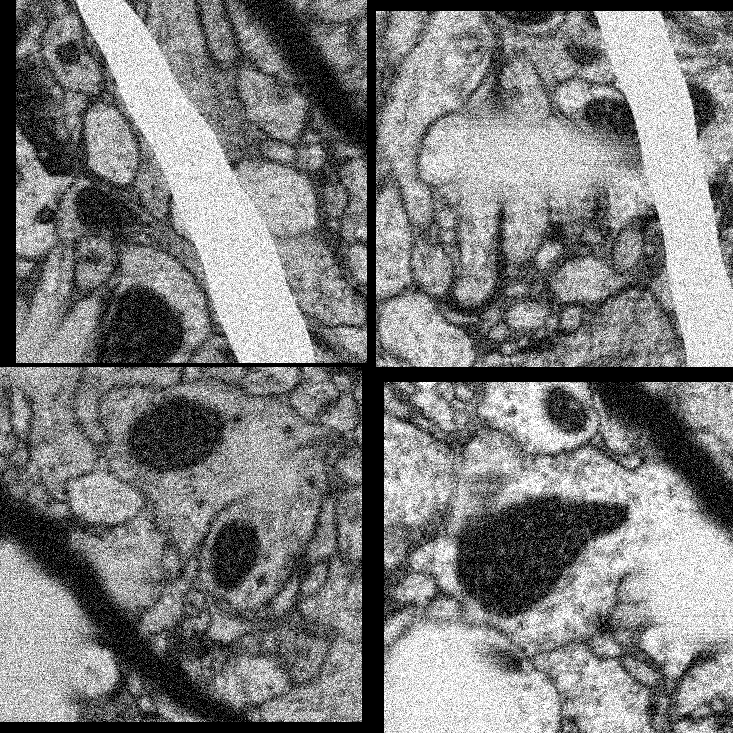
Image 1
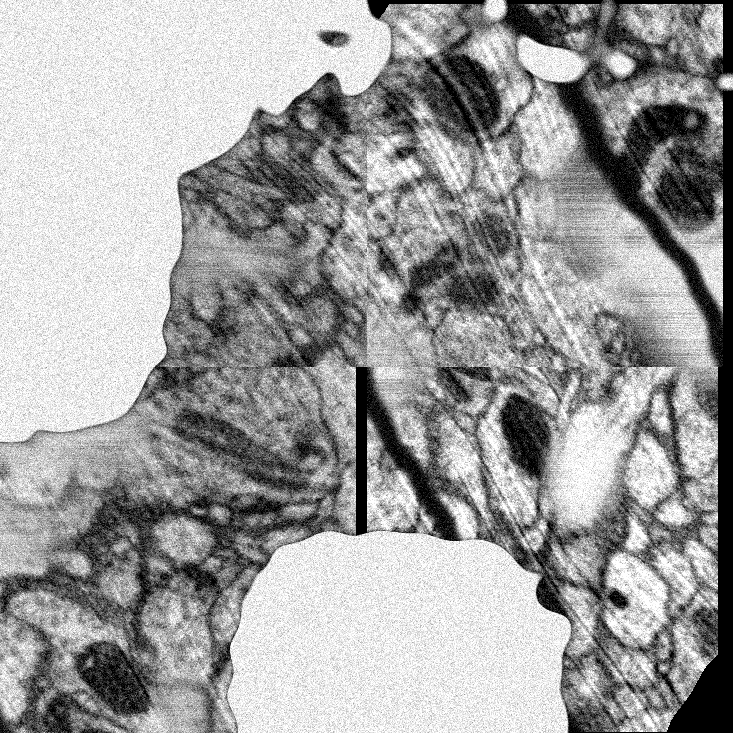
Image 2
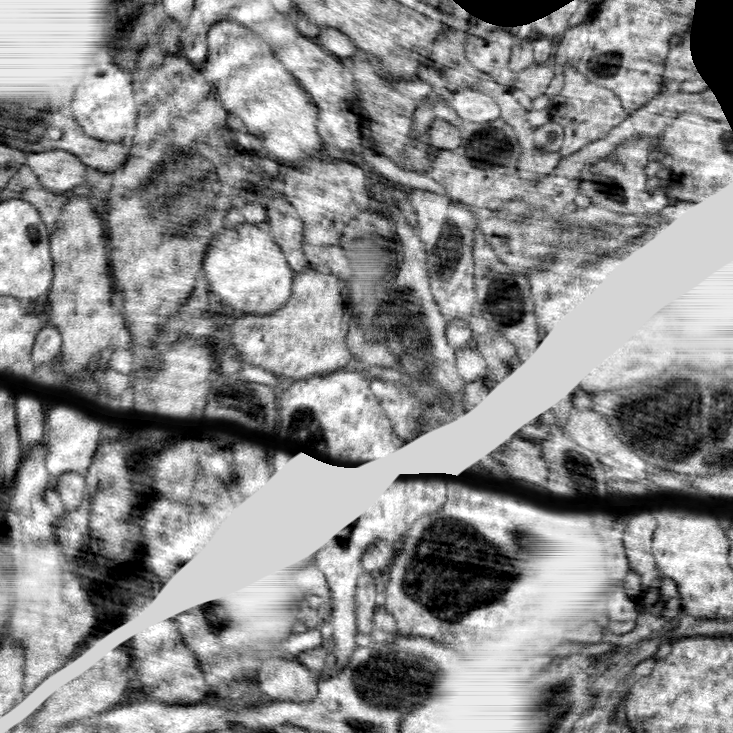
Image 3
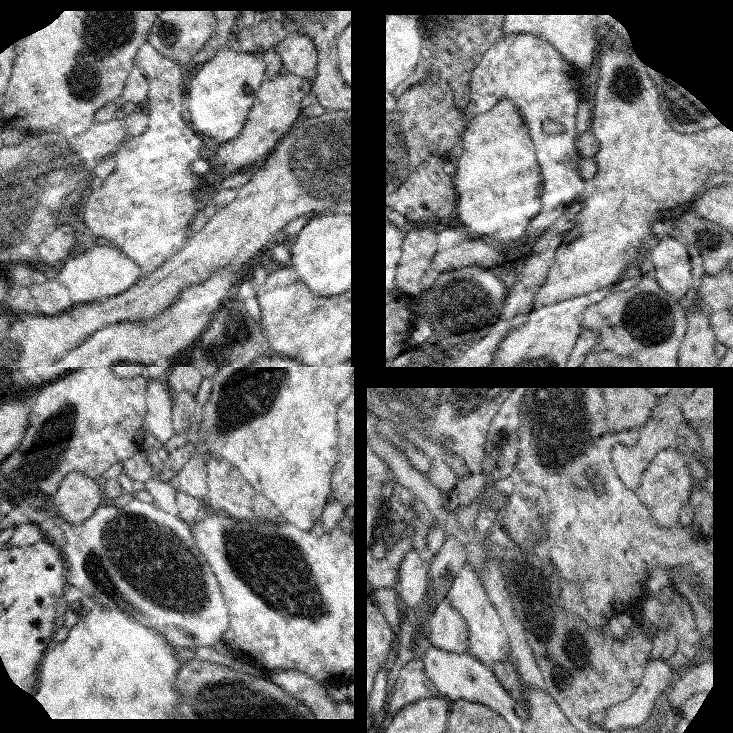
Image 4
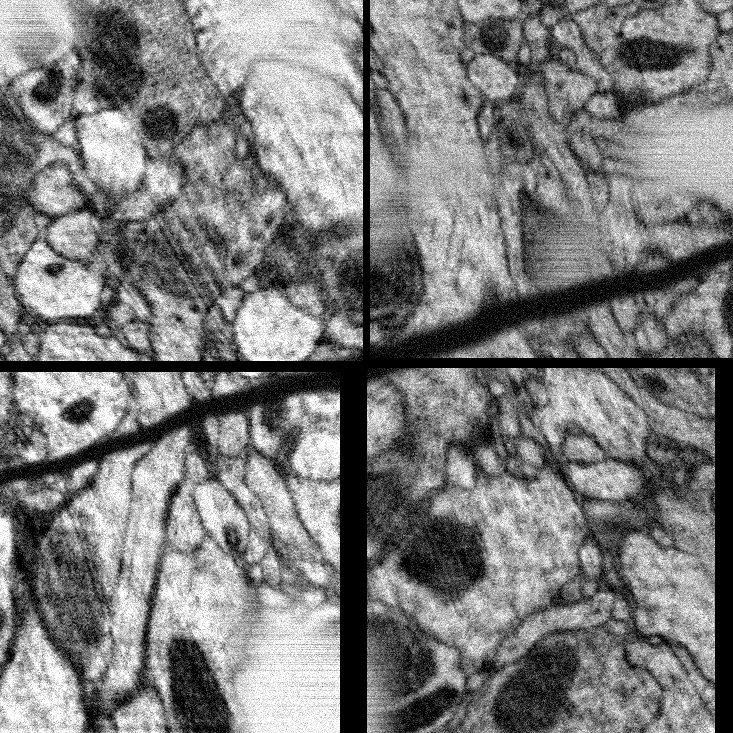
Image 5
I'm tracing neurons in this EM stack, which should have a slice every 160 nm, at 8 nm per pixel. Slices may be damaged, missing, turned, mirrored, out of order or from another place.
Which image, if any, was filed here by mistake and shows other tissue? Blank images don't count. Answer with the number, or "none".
none

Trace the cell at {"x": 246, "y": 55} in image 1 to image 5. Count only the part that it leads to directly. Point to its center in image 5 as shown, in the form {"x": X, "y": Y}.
{"x": 317, "y": 137}

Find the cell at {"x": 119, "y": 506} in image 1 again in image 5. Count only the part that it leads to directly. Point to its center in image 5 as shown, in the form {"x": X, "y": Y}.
{"x": 499, "y": 82}

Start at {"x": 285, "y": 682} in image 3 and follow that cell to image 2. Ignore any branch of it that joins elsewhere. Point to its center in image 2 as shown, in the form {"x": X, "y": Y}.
{"x": 184, "y": 540}

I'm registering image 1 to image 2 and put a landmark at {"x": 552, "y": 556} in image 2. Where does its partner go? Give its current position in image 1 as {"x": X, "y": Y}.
{"x": 115, "y": 239}

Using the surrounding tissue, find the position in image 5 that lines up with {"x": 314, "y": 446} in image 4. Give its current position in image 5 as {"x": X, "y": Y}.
{"x": 384, "y": 399}

